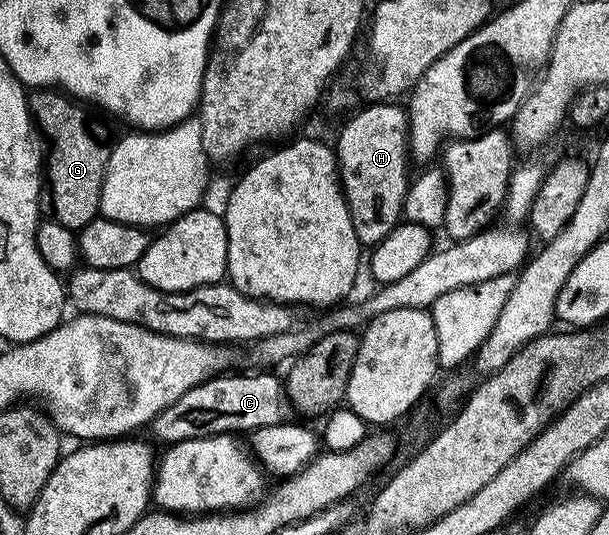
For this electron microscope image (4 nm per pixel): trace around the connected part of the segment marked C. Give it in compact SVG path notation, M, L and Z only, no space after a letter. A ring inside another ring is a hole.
M221 372L216 377L199 383L155 415L147 425L148 432L153 433L152 441L172 444L183 440L210 438L216 434L241 436L264 426L290 421L291 403L285 394L285 383L278 375L276 378L273 374L229 373Z

